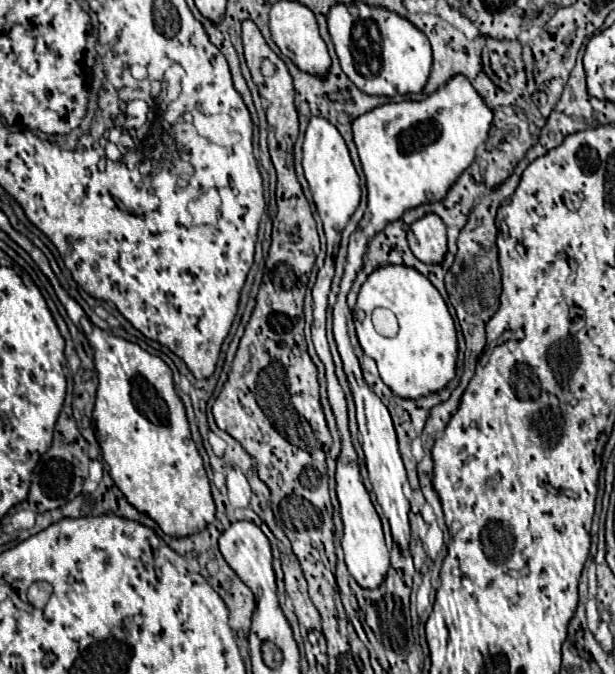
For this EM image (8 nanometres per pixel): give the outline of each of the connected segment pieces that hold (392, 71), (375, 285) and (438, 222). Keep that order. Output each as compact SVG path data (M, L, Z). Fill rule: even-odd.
M353 2L353 4L337 4L329 12L329 34L335 44L335 52L341 62L341 70L347 74L347 78L365 94L371 96L395 96L395 94L421 94L429 70L431 70L431 48L429 40L425 40L425 34L413 28L407 18L397 16L395 12L389 12L385 8L369 8L363 2Z
M401 266L377 268L361 286L353 320L363 352L377 362L381 380L397 396L417 400L441 392L455 378L457 338L453 318L437 288L433 288L433 284L429 284L429 280L417 270ZM377 306L395 312L399 320L399 334L395 338L383 338L373 330L371 312Z
M427 214L409 228L409 248L425 264L441 264L447 254L447 230L439 216Z

